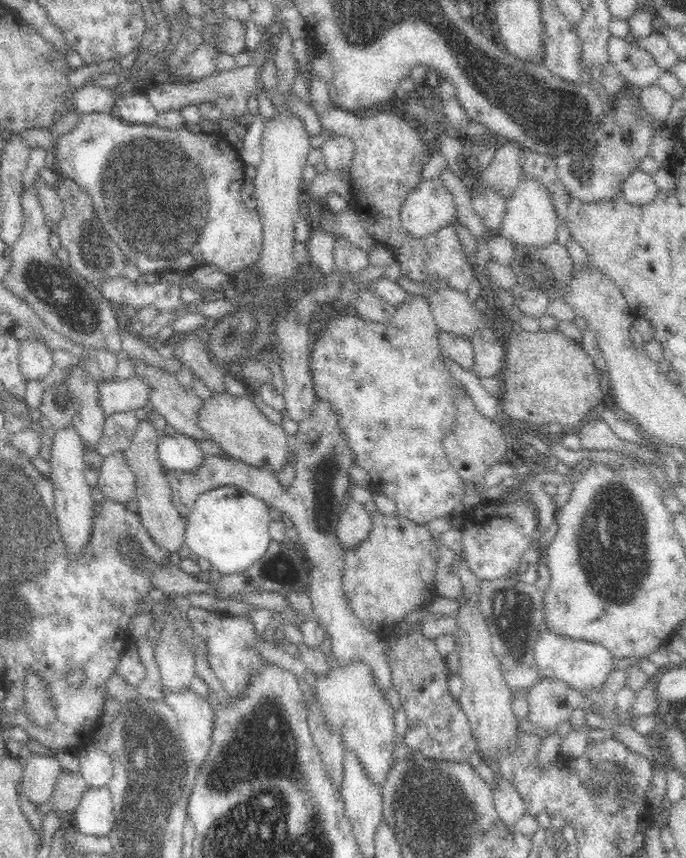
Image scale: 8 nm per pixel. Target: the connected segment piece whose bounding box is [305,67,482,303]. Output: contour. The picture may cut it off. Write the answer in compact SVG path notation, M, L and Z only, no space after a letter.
M312 67L306 71L311 94L309 102L319 114L324 132L329 132L333 137L345 136L354 145L348 175L353 209L360 215L359 221L364 230L374 242L393 252L402 278L408 278L416 284L434 286L437 286L436 282L444 282L448 288L461 292L467 300L475 303L482 297L481 278L477 270L468 263L455 224L445 226L431 238L422 240L410 236L402 228L399 219L404 198L421 181L420 168L424 164L424 150L429 138L399 116L380 114L368 120L340 112L330 102L328 88L318 79Z

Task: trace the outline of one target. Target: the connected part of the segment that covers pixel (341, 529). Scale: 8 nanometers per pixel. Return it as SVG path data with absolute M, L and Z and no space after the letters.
M348 500L345 507L342 509L338 524L338 535L344 549L356 548L360 542L368 539L368 536L374 529L374 517L372 512L366 509L364 503Z

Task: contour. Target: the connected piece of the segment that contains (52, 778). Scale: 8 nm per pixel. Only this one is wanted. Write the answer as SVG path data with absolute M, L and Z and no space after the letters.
M33 755L25 762L21 790L32 806L42 806L50 800L61 773L54 757Z

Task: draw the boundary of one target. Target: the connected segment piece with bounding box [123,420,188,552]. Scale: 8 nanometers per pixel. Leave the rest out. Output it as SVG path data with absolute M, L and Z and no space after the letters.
M148 420L139 422L136 432L128 446L124 448L126 463L134 475L135 499L139 504L138 514L143 520L143 526L153 537L153 540L166 548L168 552L177 552L184 544L187 536L187 517L183 517L173 505L171 486L159 462L157 447L161 434L156 431Z

